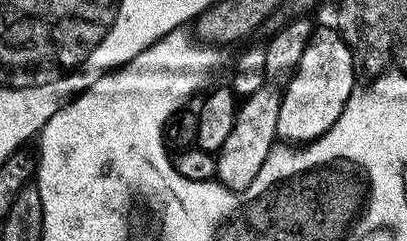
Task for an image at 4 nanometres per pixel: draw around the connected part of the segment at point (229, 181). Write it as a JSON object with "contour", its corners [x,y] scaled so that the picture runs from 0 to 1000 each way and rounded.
{"contour":[[[644,349],[636,382],[617,382],[582,444],[577,531],[568,531],[558,581],[548,581],[548,614],[536,622],[531,751],[563,788],[595,788],[636,730],[646,697],[646,664],[668,631],[683,585],[681,519],[686,515],[686,432],[693,378],[668,373],[658,349]]]}

